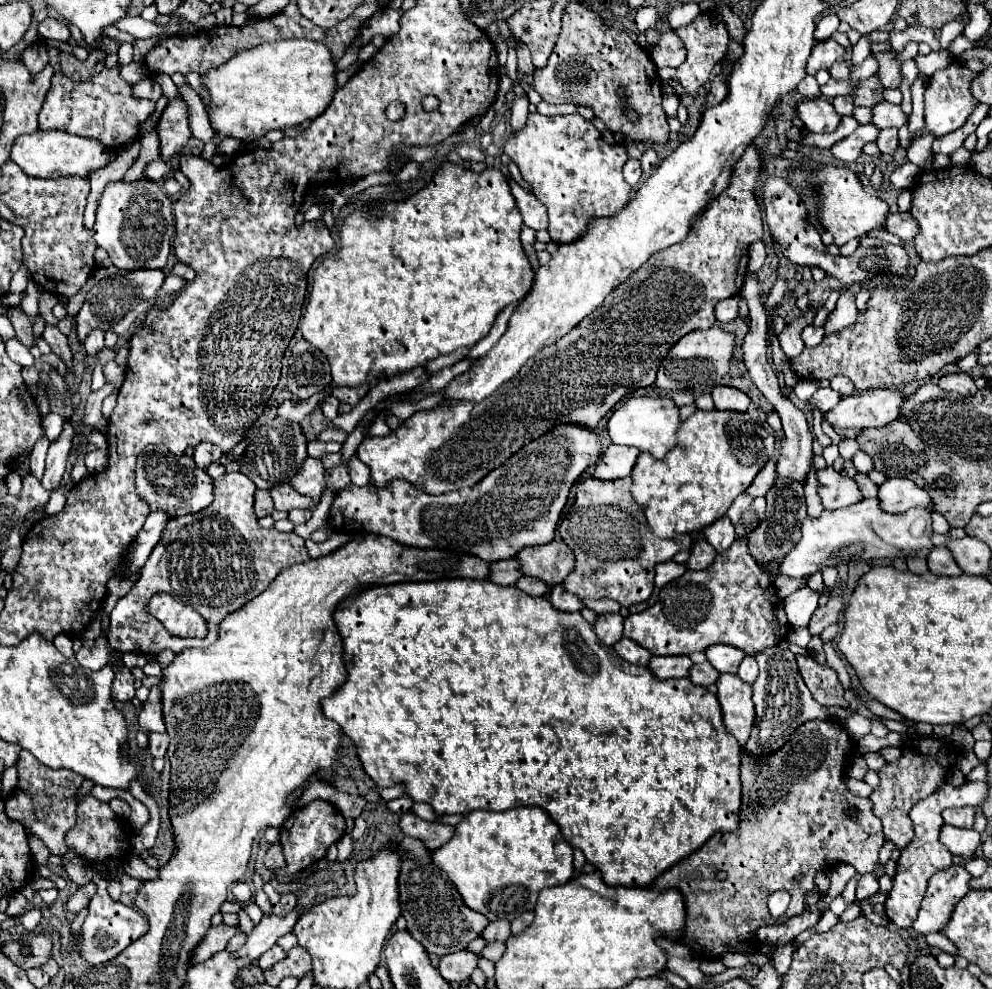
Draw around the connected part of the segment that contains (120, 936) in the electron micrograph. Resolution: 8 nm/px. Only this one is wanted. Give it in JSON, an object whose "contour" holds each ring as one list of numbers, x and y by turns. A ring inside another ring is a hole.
{"contour":[[95,875,95,885,97,885,97,893,89,903,89,915,81,927,81,957,89,963,89,965,99,965,105,963,113,957,117,957,131,941,139,939,143,935,143,931,147,931,147,919,133,907,127,907,119,901,113,901,107,895,107,883,109,879]]}

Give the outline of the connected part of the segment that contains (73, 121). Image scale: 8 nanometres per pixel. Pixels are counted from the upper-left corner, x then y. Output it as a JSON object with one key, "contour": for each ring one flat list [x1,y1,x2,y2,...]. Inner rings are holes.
{"contour":[[117,63,115,67,105,67,99,75,77,83,57,71,53,75,51,91,47,93,43,109,39,113,39,129,57,129,71,135,95,139,113,151,125,147,129,141,135,141,139,137,141,125,155,111,155,101,133,97,133,85,119,79,119,69,121,65]]}

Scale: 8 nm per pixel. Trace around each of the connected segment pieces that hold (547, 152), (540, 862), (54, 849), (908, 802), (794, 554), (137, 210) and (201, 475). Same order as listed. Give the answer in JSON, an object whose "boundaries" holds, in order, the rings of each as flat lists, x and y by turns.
{"boundaries":[[[529,113,527,127,515,135,509,135,503,153,519,167,525,181,533,185,537,199,547,207,549,213,549,235,555,243,573,243,587,233,587,227,593,219,611,217,619,213,631,197,631,187,621,177,621,169,627,161,623,145,609,145,603,141,601,133,591,121,585,121,579,113,565,117,543,117,539,113]],[[539,807,471,811,455,825,451,841,435,849,431,859,455,883,463,903,489,921,517,919,535,907,543,887,563,885,573,875,573,849]],[[25,749,21,751,17,761,17,773,19,773,17,789,13,791,13,795,5,799,7,817,21,823,27,835,35,835,39,841,43,841,51,855,67,853,65,833,75,825,77,789,85,779,81,775,75,775,75,771,43,767,43,763,39,763]],[[921,737,913,741,905,739,901,745,901,757,893,763,887,763,879,771,881,783,877,789,873,789,869,797,873,801,873,813,883,821,885,839,895,843,895,847,903,849,913,839,913,825,909,819,909,811,915,803,919,803,927,795,933,795,945,781,951,753,953,747,935,737]],[[863,499,855,505,823,511,819,517,807,517,801,523,801,539,779,563,777,575,787,575,793,579,809,577,825,567,835,567,849,561,867,561,881,557,911,555,919,549,931,549,933,535,931,511,909,509,901,515,891,515,881,511,877,499]],[[143,177,139,181,123,183,115,181,109,183,99,199,97,211,95,211,95,225,93,225,95,241,99,247,103,247,109,253,109,259,119,269,163,269,167,265,167,257,171,251,171,239,175,235,175,219,173,219,173,207,171,199,157,187,155,181]],[[151,445,139,453,139,467,135,469,135,491,147,499,151,511,163,511,167,515,187,515,197,513,211,505,213,501,213,479,201,469,195,467,193,457,181,455,175,459,167,447]]]}

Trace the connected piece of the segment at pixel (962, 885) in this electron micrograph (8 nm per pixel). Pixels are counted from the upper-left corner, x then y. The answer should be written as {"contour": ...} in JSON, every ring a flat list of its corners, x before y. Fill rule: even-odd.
{"contour":[[953,863,949,871,935,873,927,883,927,893,917,913,915,925,911,925,917,933,937,933,951,915,955,903,969,891,969,879,965,867]]}

